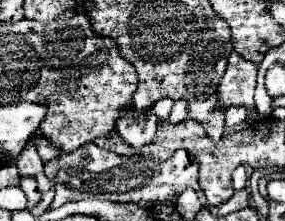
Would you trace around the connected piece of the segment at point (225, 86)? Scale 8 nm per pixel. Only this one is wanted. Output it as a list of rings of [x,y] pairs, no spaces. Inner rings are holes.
[[[230,54],[228,58],[228,68],[222,76],[222,82],[218,86],[218,98],[220,98],[220,106],[228,108],[228,106],[246,106],[250,110],[250,116],[246,122],[250,122],[250,118],[256,114],[256,106],[254,106],[254,88],[256,88],[256,64],[254,62],[246,62],[242,60],[238,54]]]

